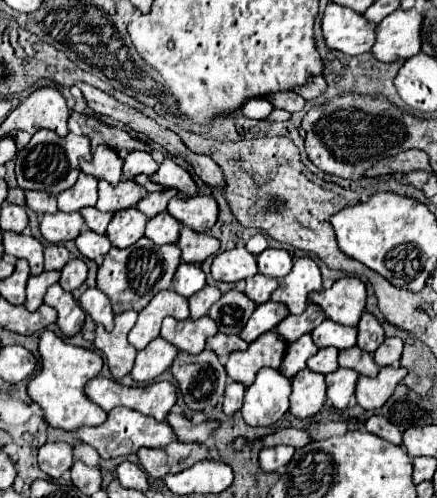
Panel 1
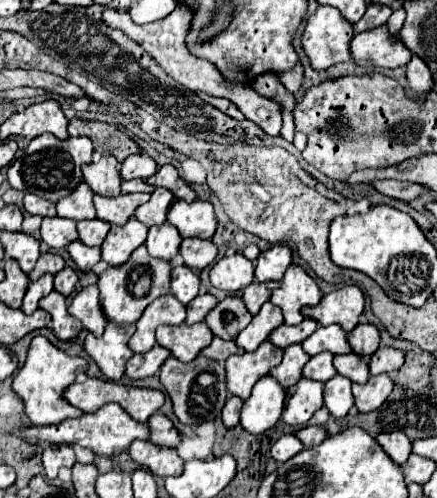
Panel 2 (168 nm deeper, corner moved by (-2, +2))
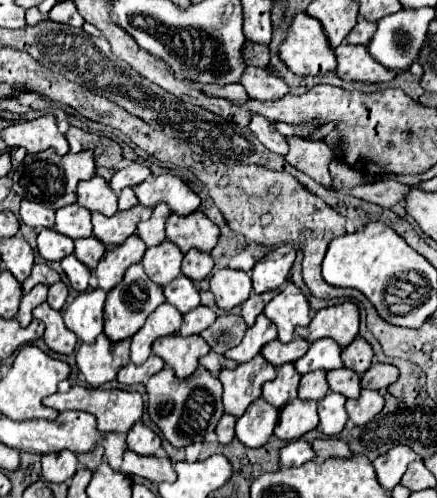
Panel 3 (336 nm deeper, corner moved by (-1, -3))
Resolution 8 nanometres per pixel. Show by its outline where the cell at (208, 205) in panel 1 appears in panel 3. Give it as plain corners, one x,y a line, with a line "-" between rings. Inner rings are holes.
200,210
188,216
170,214
166,220
166,238
172,240
182,252
188,252
190,248
210,252
218,242
218,226

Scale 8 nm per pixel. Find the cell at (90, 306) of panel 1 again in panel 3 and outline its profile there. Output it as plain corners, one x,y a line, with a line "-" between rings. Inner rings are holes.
96,288
92,292
82,292
72,304
66,306
64,324
68,330
76,332
82,342
92,344
102,334
104,300
106,292
102,288

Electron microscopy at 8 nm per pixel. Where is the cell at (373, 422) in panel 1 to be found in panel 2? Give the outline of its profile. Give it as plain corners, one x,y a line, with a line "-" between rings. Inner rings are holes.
395,431
395,433
385,433
377,437
377,443
383,447
383,451
391,457
393,463
403,465
407,457
411,455
411,441
407,439
405,433

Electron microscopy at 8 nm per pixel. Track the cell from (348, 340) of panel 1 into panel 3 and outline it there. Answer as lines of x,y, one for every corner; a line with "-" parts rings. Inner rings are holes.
316,340
310,344
308,352
296,362
296,370
300,374
312,372
312,370
334,370
344,366
342,364
342,348
334,340

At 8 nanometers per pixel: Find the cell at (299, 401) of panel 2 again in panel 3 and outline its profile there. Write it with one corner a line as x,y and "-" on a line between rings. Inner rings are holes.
292,400
292,404
286,404
280,410
280,420
276,424
274,434
288,442
288,440
298,440
306,432
318,426
318,402
316,400

